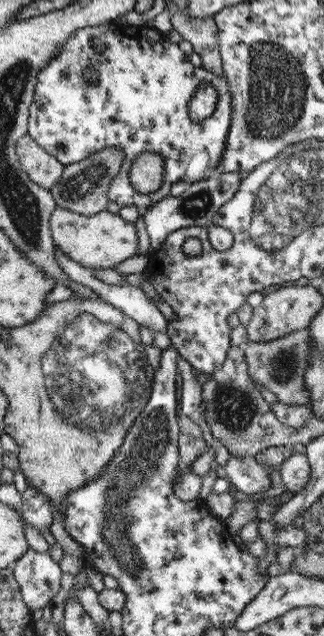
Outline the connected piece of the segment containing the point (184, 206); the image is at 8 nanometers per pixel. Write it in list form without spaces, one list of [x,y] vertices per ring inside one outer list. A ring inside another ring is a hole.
[[[215,172],[206,180],[189,183],[186,190],[178,197],[172,195],[158,200],[156,204],[142,210],[144,226],[155,251],[166,237],[179,228],[202,225],[208,228],[208,241],[216,250],[226,250],[232,246],[234,238],[230,230],[220,228],[212,222],[214,213],[230,200],[240,186],[243,174],[239,172]]]

